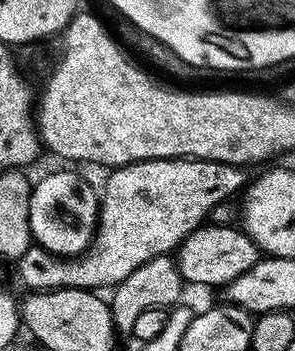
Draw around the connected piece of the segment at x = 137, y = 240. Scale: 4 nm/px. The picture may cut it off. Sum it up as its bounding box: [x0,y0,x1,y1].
[16,159,248,290]

